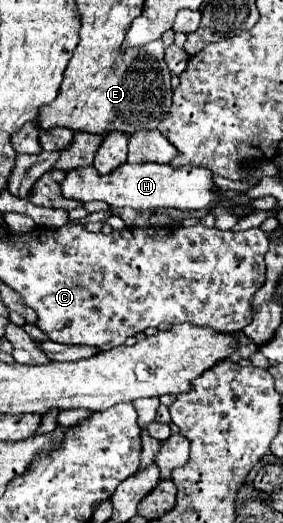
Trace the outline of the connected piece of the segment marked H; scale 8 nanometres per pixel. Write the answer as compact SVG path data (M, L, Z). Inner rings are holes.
M93 165L69 169L65 179L61 181L61 193L67 199L77 199L81 203L87 201L105 201L109 207L131 207L137 211L157 209L157 207L175 207L187 211L201 211L221 197L215 193L215 185L211 181L209 169L203 167L185 167L185 169L169 169L169 165L119 165L107 175L97 173Z

